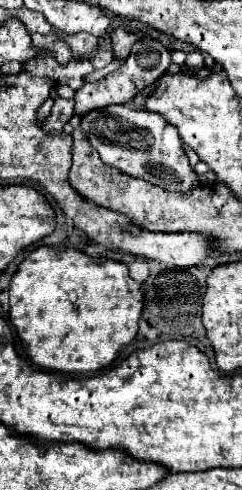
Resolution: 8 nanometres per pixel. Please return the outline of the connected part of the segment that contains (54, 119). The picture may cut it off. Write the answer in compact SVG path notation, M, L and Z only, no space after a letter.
M55 99L55 105L51 109L51 113L45 117L45 121L41 123L43 133L63 133L63 127L69 123L69 119L73 117L73 101L71 99Z

